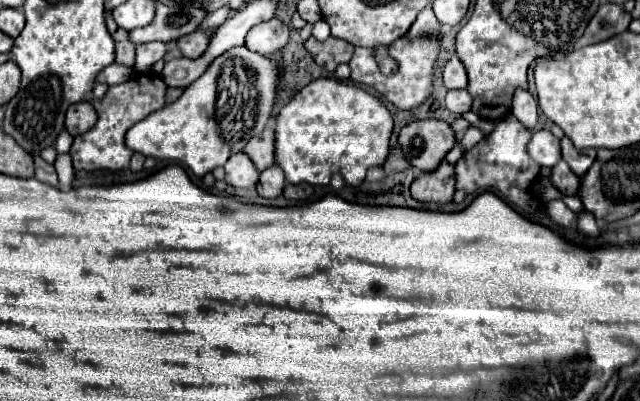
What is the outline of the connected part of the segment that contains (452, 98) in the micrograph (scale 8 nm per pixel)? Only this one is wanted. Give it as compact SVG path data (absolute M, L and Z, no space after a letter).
M449 90L445 104L451 112L455 112L459 116L459 114L471 110L471 96L467 90Z

